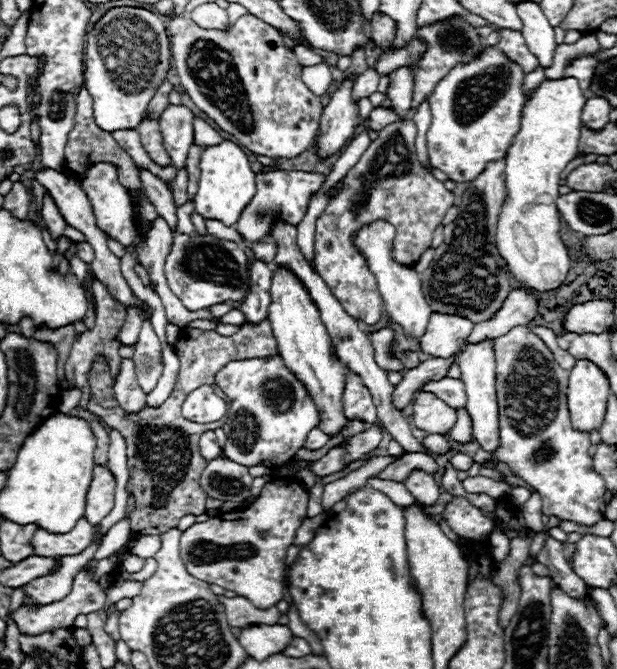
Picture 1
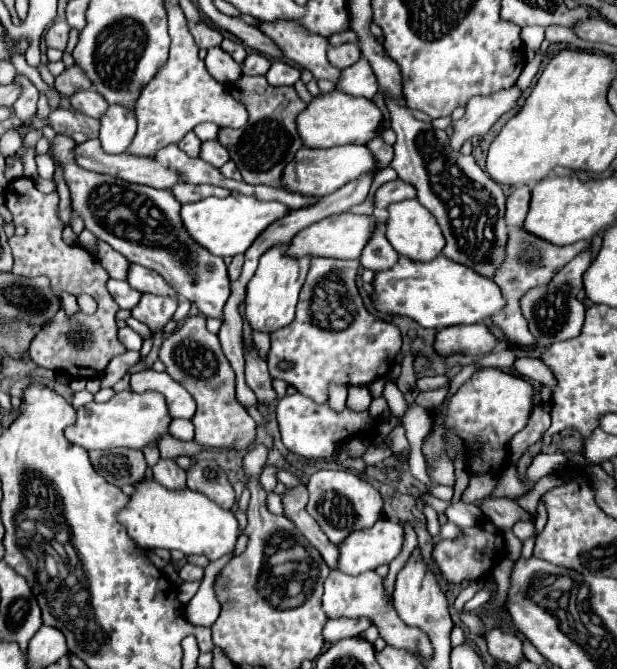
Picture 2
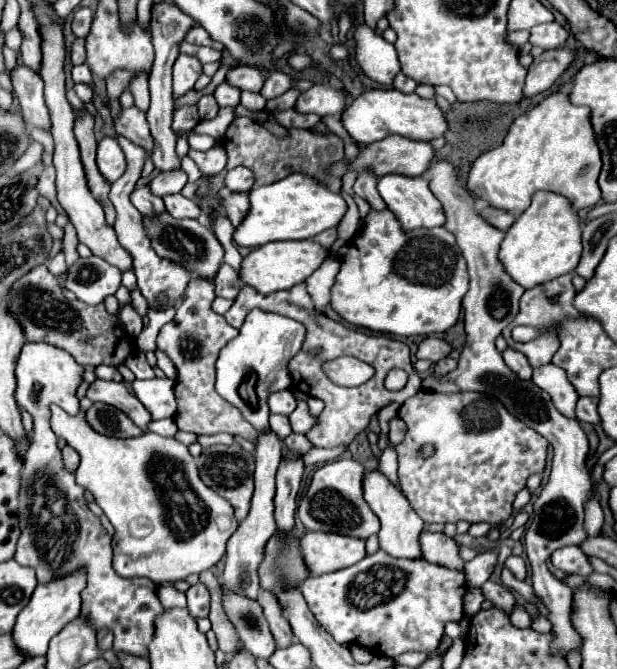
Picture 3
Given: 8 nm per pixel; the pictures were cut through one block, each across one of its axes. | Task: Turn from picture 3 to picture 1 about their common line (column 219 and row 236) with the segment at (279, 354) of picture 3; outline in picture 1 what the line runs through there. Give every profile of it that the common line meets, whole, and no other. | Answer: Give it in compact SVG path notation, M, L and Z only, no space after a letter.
M374 222L372 226L366 226L358 232L356 236L356 244L360 246L360 250L364 252L368 266L372 270L372 274L376 276L378 282L378 290L382 294L382 300L386 304L386 312L388 316L404 330L404 334L408 338L420 340L424 336L424 330L428 326L428 320L432 316L432 308L426 302L424 294L422 294L422 286L420 286L420 278L418 272L414 268L408 266L400 266L392 260L390 250L392 250L392 238L394 238L394 226L390 226L388 222Z

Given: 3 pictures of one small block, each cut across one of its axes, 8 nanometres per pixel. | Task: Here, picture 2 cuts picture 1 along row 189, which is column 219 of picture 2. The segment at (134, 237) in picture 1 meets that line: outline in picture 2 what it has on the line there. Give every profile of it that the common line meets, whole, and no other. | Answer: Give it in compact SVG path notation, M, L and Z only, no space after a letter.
M164 2L164 8L168 16L172 46L168 60L158 68L156 76L142 88L140 98L136 100L138 130L132 144L128 146L128 152L136 156L154 156L158 148L176 144L200 122L214 122L228 128L242 128L248 122L248 110L244 108L244 104L232 98L230 92L206 70L204 60L200 60L198 46L188 32L182 8L170 2Z

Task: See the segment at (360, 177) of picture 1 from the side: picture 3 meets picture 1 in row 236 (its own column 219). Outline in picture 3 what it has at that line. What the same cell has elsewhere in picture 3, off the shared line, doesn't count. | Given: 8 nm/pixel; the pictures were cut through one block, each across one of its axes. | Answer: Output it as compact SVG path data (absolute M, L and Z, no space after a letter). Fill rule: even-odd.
M192 278L182 304L176 310L176 316L172 322L164 324L160 334L158 334L158 348L162 348L170 360L174 362L176 370L178 370L178 378L176 378L176 402L178 402L178 410L176 410L176 424L180 430L184 432L194 432L194 434L218 434L218 432L228 432L228 434L240 434L242 438L256 442L258 432L252 428L252 424L248 424L244 420L244 416L240 414L240 410L232 404L228 404L224 398L218 396L218 392L214 390L214 362L218 358L218 352L232 340L238 336L238 330L232 328L224 316L218 316L212 312L210 304L214 300L214 288L212 288L212 280L204 280L204 278ZM194 292L200 294L202 300L194 298Z

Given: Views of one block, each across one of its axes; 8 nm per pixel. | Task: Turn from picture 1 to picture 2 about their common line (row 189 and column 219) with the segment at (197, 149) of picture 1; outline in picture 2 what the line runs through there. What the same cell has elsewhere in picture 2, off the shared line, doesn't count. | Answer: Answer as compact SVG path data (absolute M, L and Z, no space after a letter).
M176 184L176 188L172 188L174 196L178 198L178 202L188 204L188 202L196 202L208 196L218 196L218 198L226 198L230 194L230 190L226 188L218 188L218 186L204 186L204 184Z

